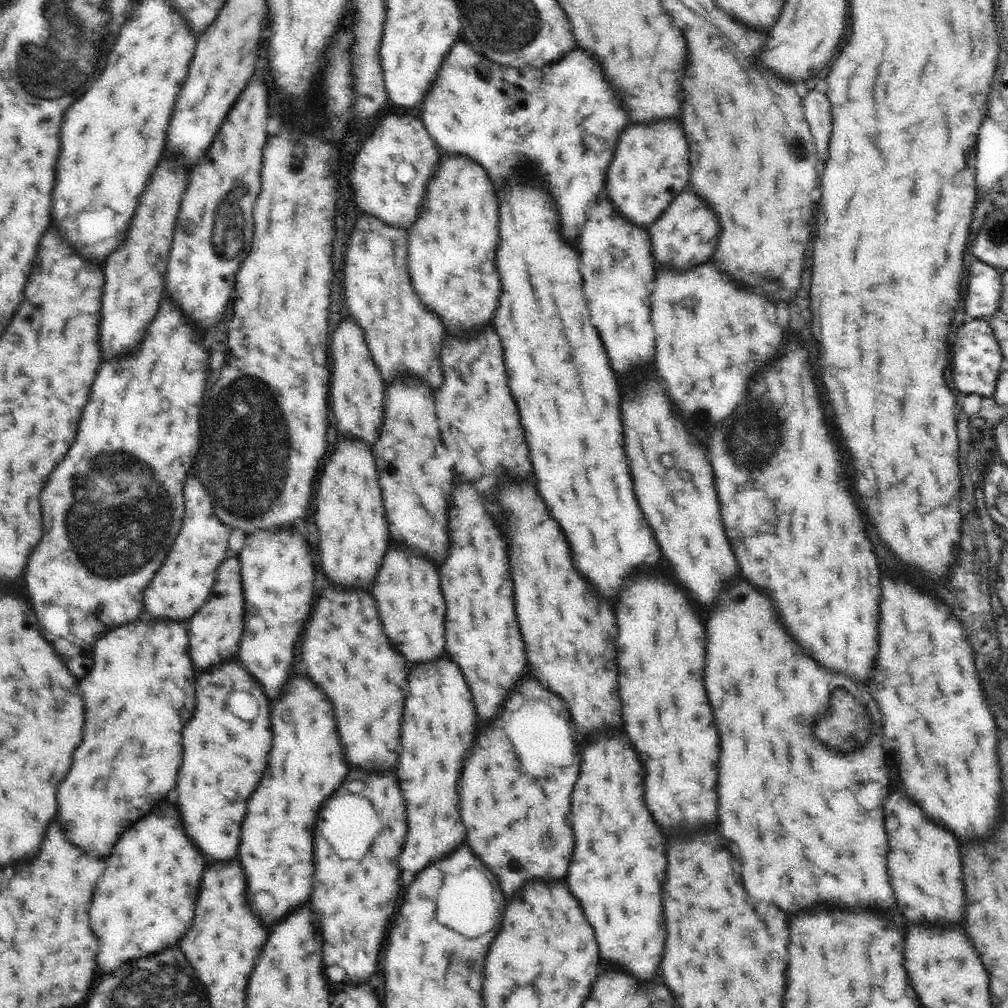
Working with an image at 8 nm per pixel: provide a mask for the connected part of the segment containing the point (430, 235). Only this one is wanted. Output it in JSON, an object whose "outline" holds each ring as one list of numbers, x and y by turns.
{"outline":[[442,156,440,166,434,176,428,180,428,188,422,200,420,216,410,226,408,238,408,266,412,284,420,300,442,316,444,326,452,334,472,334,492,322,494,310,500,296,500,278,496,272,496,248,500,242,498,236,498,198,494,186,480,164,466,156]]}

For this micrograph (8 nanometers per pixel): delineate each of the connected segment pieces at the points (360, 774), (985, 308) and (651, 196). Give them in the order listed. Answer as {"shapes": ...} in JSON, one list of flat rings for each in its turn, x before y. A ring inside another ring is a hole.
{"shapes":[[[352,770,352,780,348,782,348,784,352,784,352,782,360,782,360,796,366,796,370,802,372,802,372,806,374,806,374,810,378,812,378,816,380,816,380,820,382,820,382,832,380,832,380,836,374,839,374,844,372,844,372,848,367,850,368,854,364,856,364,860,362,862,356,862,356,860,342,860,342,858,338,858,336,854,334,854,334,850,330,848,330,844,326,842,326,838,324,836,320,836,320,834,316,834,316,840,314,840,314,858,316,858,316,872,314,872,314,892,312,892,312,904,314,904,314,910,316,910,316,914,320,916,320,922,322,922,322,936,324,936,324,966,334,966,334,964,338,964,338,966,342,966,346,972,348,972,348,982,356,982,356,984,360,984,360,982,366,982,374,972,376,972,376,966,378,966,378,958,380,958,380,952,384,950,384,942,386,942,386,936,388,936,388,928,390,928,390,922,392,922,392,916,394,916,394,912,396,912,396,904,398,904,398,898,400,898,400,868,396,868,398,866,398,856,400,856,400,852,402,852,402,846,404,846,404,836,406,836,406,832,408,832,408,828,406,828,406,806,404,806,404,798,402,798,402,794,400,794,400,786,398,786,398,776,396,776,396,770,390,770,390,772,364,772,364,770]],[[974,262,968,278,966,312,974,319,991,319,1000,308,1003,295,1002,271,989,264]],[[656,120,628,126,616,144,616,154,608,170,606,188,610,200,628,220,638,226,654,224,670,202,688,186,688,142,680,120]]]}

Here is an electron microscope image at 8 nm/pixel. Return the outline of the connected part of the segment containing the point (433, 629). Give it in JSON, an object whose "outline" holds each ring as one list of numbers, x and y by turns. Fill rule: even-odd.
{"outline":[[390,544,374,580,372,594,378,602,380,618,386,636,396,642,394,648,400,650,406,660,428,662,444,656,444,596,440,590,440,576,436,564,426,556,416,556,402,544]]}

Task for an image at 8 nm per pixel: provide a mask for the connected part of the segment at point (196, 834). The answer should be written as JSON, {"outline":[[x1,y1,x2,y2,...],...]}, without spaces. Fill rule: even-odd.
{"outline":[[238,660,218,664,198,676,196,710,182,732,184,762,178,772,176,788,184,828,204,856,214,860,230,860,236,856,240,826,246,816,246,798,250,798,260,782,268,764,268,752,272,750,270,726,270,702,262,684,252,678],[240,692,256,699,250,706,250,712,256,710,256,716,248,720,232,712,234,694]]}

